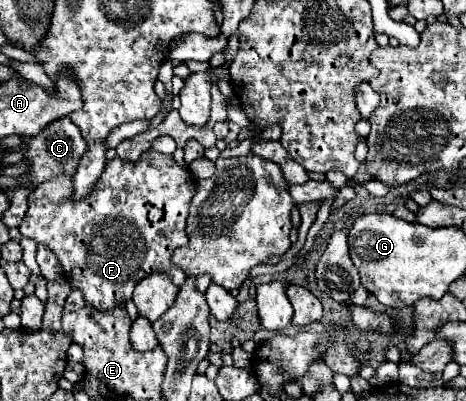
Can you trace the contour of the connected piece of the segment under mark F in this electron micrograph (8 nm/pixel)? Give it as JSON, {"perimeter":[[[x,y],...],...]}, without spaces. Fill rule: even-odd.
{"perimeter":[[[147,149],[135,163],[115,157],[107,161],[97,187],[93,187],[91,195],[83,201],[67,199],[73,187],[71,179],[51,179],[49,183],[41,183],[41,187],[29,195],[29,209],[19,225],[19,231],[23,237],[47,245],[59,259],[69,285],[79,289],[85,297],[85,303],[95,311],[107,313],[125,305],[131,299],[133,287],[151,273],[167,273],[177,287],[183,285],[185,273],[173,267],[169,259],[173,249],[189,241],[185,233],[185,215],[189,199],[195,191],[195,177],[191,175],[193,173],[185,167],[179,167],[171,155],[159,153],[155,149]]]}

